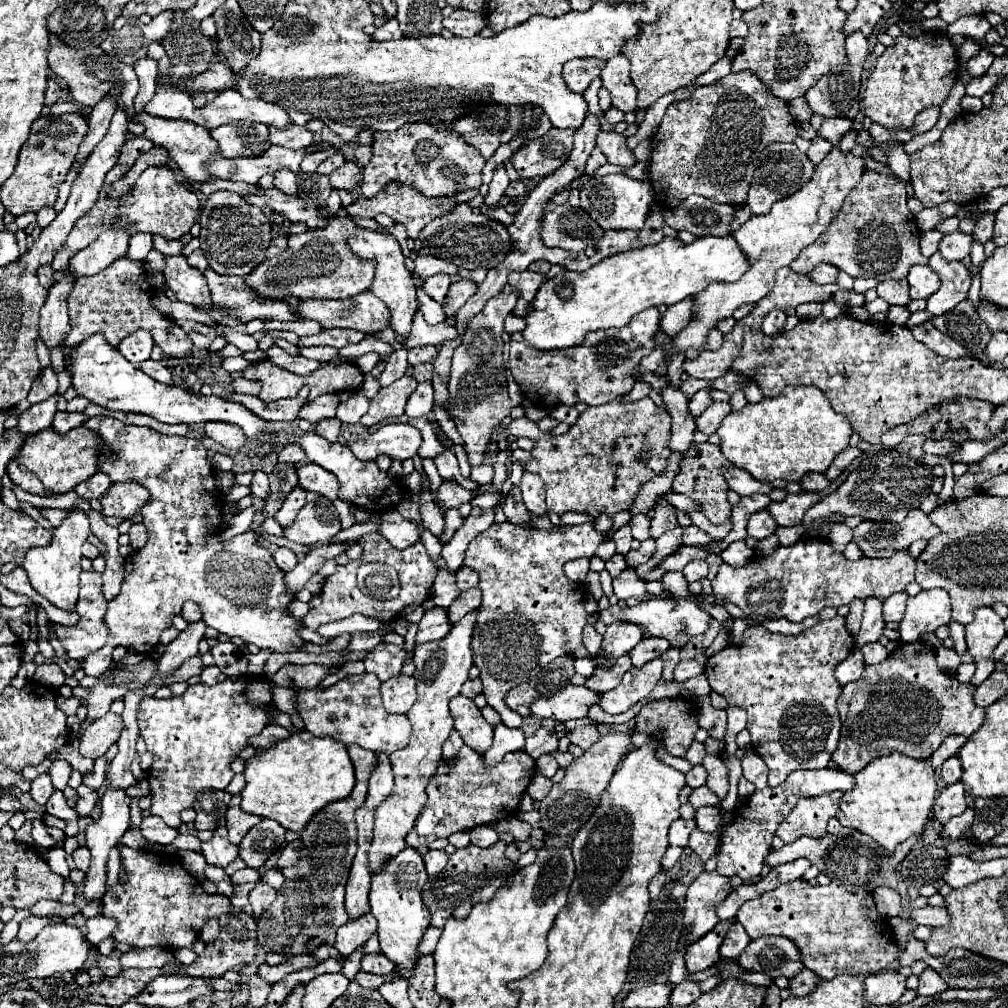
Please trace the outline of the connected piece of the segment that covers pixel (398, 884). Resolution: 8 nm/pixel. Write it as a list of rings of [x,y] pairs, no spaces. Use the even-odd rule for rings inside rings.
[[[406,848],[396,858],[390,858],[382,872],[372,876],[372,890],[370,890],[370,906],[372,916],[378,920],[378,938],[380,948],[386,958],[390,958],[398,968],[400,976],[410,980],[414,966],[418,964],[418,946],[424,938],[426,930],[430,928],[430,912],[422,902],[422,888],[428,880],[422,856],[412,848]]]

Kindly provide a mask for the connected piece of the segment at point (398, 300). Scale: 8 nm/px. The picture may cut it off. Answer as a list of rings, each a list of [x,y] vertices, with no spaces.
[[[358,230],[354,236],[348,238],[348,246],[354,256],[360,260],[372,260],[376,264],[376,294],[388,294],[388,308],[390,308],[390,328],[402,336],[402,344],[410,334],[410,326],[416,314],[416,286],[412,284],[412,274],[404,266],[404,254],[400,244],[394,236],[378,234],[372,230]]]

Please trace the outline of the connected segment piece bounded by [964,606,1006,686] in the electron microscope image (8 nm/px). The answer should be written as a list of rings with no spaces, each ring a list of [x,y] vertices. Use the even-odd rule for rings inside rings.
[[[980,606],[978,612],[974,610],[974,620],[966,624],[964,630],[968,652],[974,656],[976,662],[976,674],[970,682],[974,686],[980,686],[994,672],[994,662],[990,660],[990,654],[1006,636],[1006,630],[1002,618],[990,606]]]

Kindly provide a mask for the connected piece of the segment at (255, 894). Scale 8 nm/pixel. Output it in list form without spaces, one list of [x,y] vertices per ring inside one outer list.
[[[258,882],[256,888],[250,892],[250,906],[252,906],[252,916],[258,920],[264,910],[270,908],[270,904],[276,900],[276,890],[268,886],[266,882]]]

